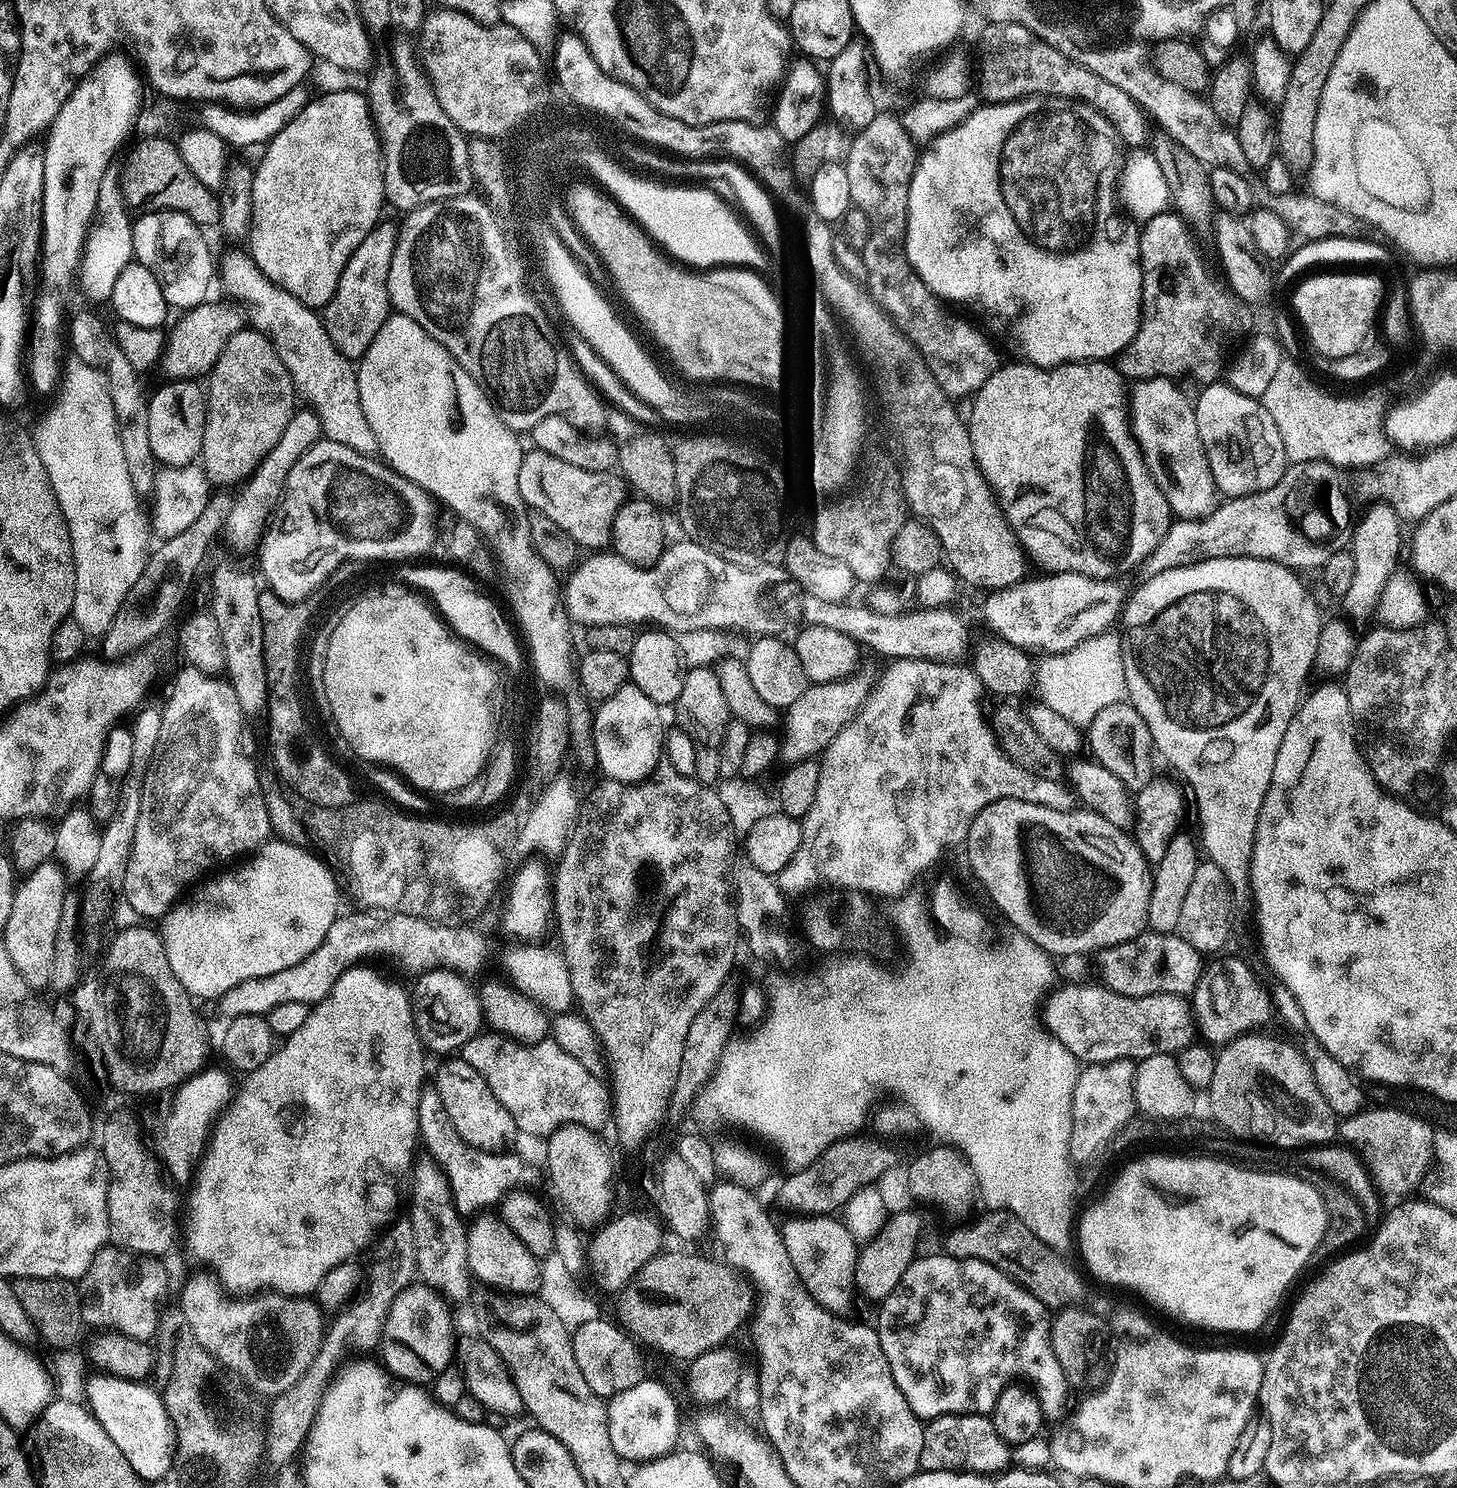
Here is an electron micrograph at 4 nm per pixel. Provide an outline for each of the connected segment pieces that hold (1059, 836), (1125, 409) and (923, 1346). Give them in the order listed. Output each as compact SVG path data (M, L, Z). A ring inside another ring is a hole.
M999 800L986 806L974 818L968 831L966 849L968 862L973 872L980 878L981 884L988 890L989 896L997 908L1013 924L1015 931L1021 936L1030 938L1042 950L1046 950L1053 958L1063 958L1070 954L1096 954L1110 946L1118 946L1130 938L1140 935L1148 928L1148 911L1150 910L1150 890L1152 889L1153 869L1148 863L1142 850L1136 845L1135 839L1125 829L1114 826L1114 822L1106 822L1102 814L1087 810L1050 810L1050 806L1042 806L1034 802L1021 800Z
M1102 360L1057 364L1055 368L1040 368L1037 364L1027 362L1019 363L1005 363L997 368L987 384L975 395L976 405L972 408L972 417L968 416L966 421L980 475L983 476L985 485L997 493L1000 511L1007 518L1008 525L1012 527L1012 532L1019 540L1027 559L1031 563L1033 560L1040 570L1048 574L1081 572L1099 580L1116 580L1127 572L1134 571L1135 568L1139 569L1148 556L1154 554L1164 535L1170 530L1174 517L1157 477L1148 467L1148 461L1144 459L1142 445L1136 439L1134 424L1130 419L1130 388L1124 385L1126 383L1124 373L1115 363Z
M921 1255L919 1258L913 1259L910 1263L913 1264L904 1268L902 1282L898 1282L898 1286L894 1286L892 1293L879 1305L880 1317L874 1320L874 1327L882 1342L882 1354L886 1354L886 1362L890 1362L890 1374L894 1374L894 1382L898 1382L898 1390L902 1390L902 1394L906 1394L906 1402L910 1402L910 1410L914 1410L914 1414L925 1422L937 1420L940 1416L953 1416L967 1412L990 1414L994 1410L994 1402L998 1402L998 1394L1002 1394L1002 1390L1006 1390L1010 1384L1023 1382L1030 1386L1036 1397L1039 1398L1045 1421L1063 1421L1069 1411L1068 1391L1070 1391L1070 1385L1062 1366L1058 1366L1058 1358L1054 1358L1054 1346L1050 1342L1050 1330L1052 1329L1050 1309L1038 1298L1034 1298L1034 1294L1025 1290L1017 1280L986 1262L974 1258L939 1255L924 1257Z

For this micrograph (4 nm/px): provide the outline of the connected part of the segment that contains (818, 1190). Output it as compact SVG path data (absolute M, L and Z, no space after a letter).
M857 1134L834 1142L813 1164L789 1171L776 1188L776 1204L784 1214L800 1216L832 1216L839 1213L854 1193L870 1186L892 1164L892 1152L879 1139L867 1140Z

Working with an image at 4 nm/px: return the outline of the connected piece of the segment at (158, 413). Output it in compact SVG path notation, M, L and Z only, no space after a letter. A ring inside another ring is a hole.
M169 379L148 396L150 414L150 450L154 458L164 466L184 467L196 464L202 450L206 392L195 379Z

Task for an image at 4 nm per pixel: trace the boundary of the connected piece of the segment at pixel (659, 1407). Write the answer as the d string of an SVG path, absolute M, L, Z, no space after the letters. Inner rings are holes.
M652 1378L622 1390L622 1394L607 1401L610 1443L625 1462L647 1462L666 1456L677 1447L676 1439L680 1436L680 1408L672 1397L672 1392L664 1384Z

